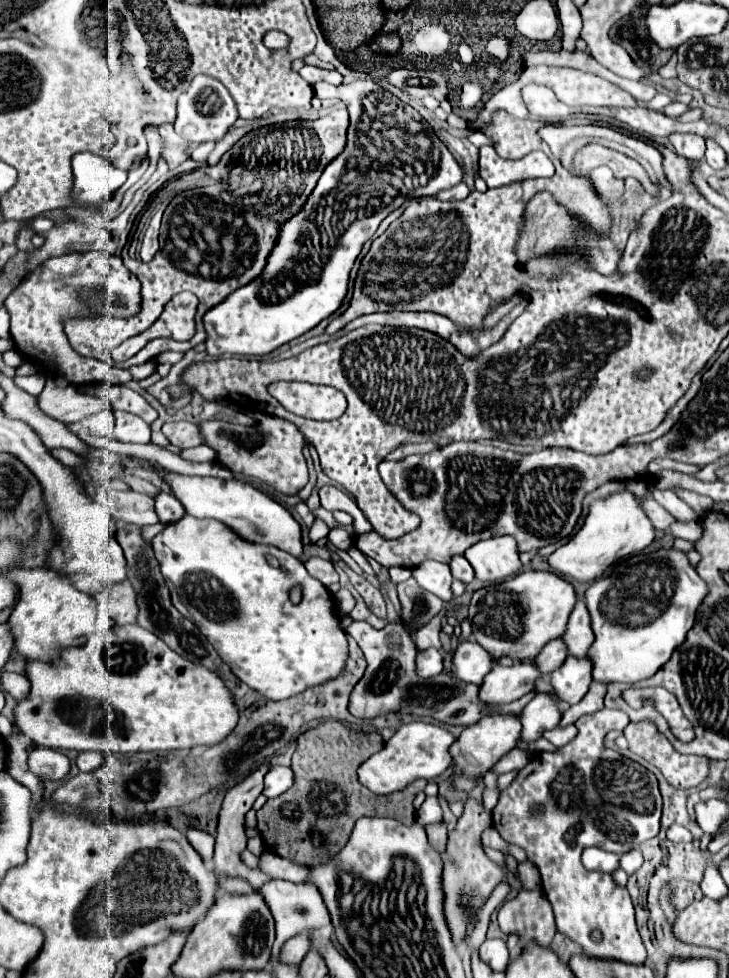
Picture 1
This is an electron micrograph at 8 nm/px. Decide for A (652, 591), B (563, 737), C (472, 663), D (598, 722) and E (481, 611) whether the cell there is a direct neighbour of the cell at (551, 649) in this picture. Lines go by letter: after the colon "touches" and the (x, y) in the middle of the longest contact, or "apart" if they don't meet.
A: apart
B: apart
C: apart
D: apart
E: touches (542, 647)

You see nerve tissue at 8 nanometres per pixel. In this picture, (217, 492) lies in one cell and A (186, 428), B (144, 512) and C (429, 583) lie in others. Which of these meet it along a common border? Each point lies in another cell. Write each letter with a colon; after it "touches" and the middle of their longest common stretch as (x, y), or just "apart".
A: apart
B: apart
C: apart

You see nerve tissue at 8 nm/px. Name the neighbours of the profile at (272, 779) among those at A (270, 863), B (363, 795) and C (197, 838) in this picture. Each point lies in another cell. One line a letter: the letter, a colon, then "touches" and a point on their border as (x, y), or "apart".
A: apart
B: touches (287, 789)
C: apart

